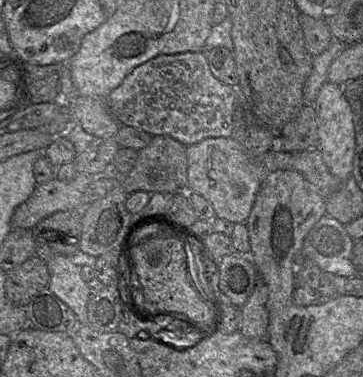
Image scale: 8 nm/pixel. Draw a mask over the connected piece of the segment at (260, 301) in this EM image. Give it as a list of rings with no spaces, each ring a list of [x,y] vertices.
[[[257,272],[256,285],[247,303],[241,308],[240,333],[249,339],[265,339],[269,324],[266,303],[267,284]]]

